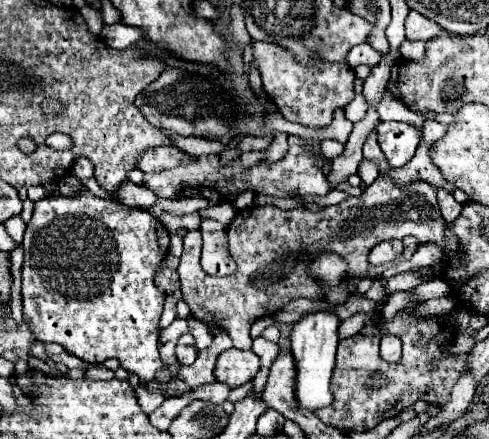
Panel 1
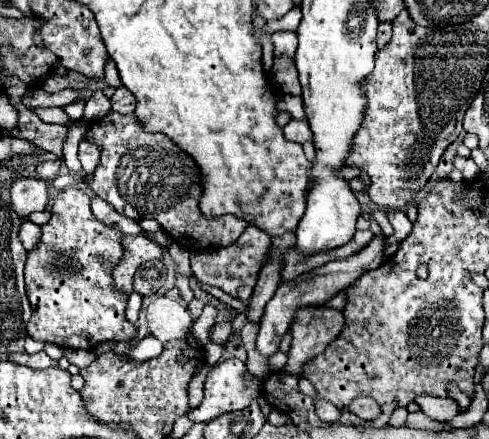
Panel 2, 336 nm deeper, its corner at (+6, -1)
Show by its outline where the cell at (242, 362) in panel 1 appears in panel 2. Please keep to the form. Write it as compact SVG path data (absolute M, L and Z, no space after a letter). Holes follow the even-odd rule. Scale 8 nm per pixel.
M226 359L212 367L206 385L204 385L204 401L200 407L192 409L188 413L190 421L212 421L214 417L238 411L246 405L250 405L252 397L258 397L258 389L246 389L246 383L242 381L242 373L246 371L246 365L240 359Z

